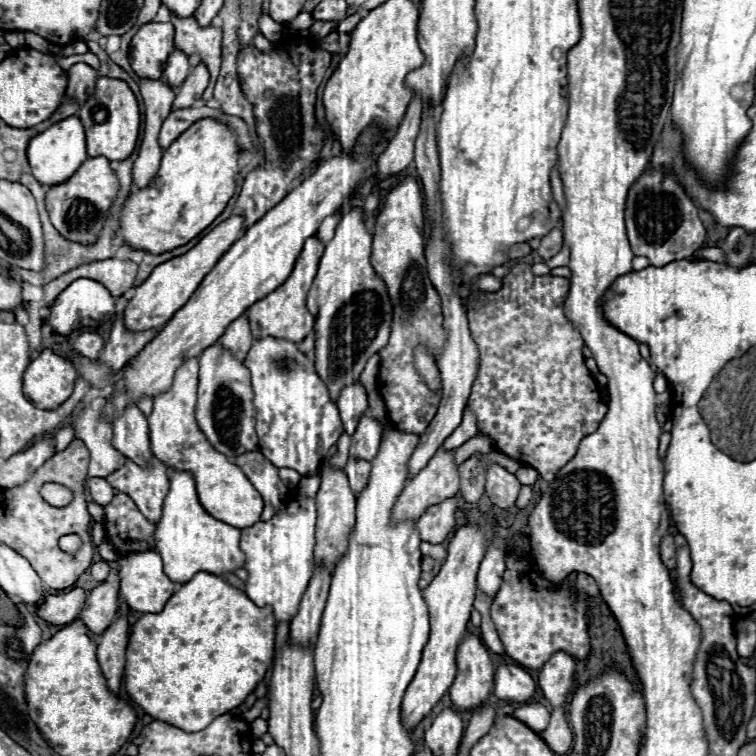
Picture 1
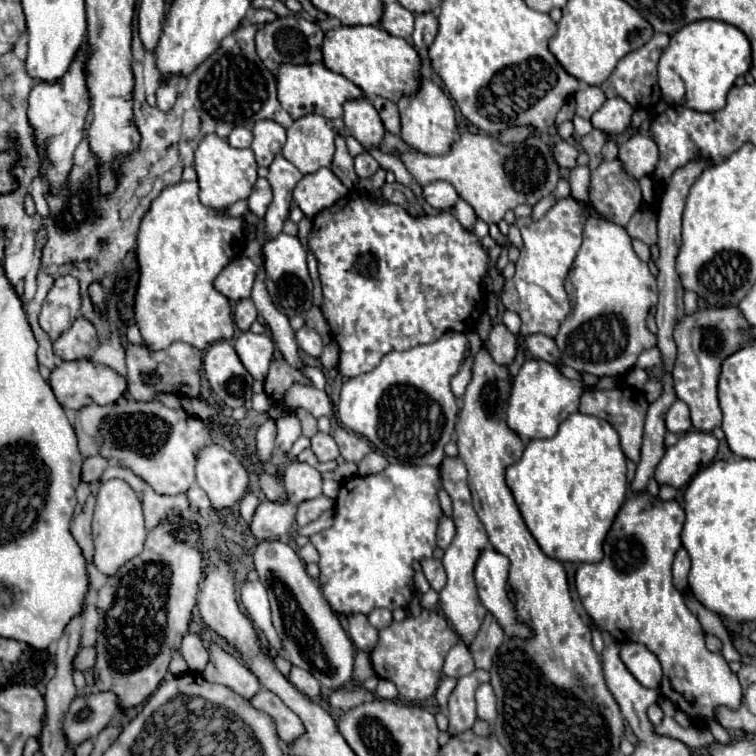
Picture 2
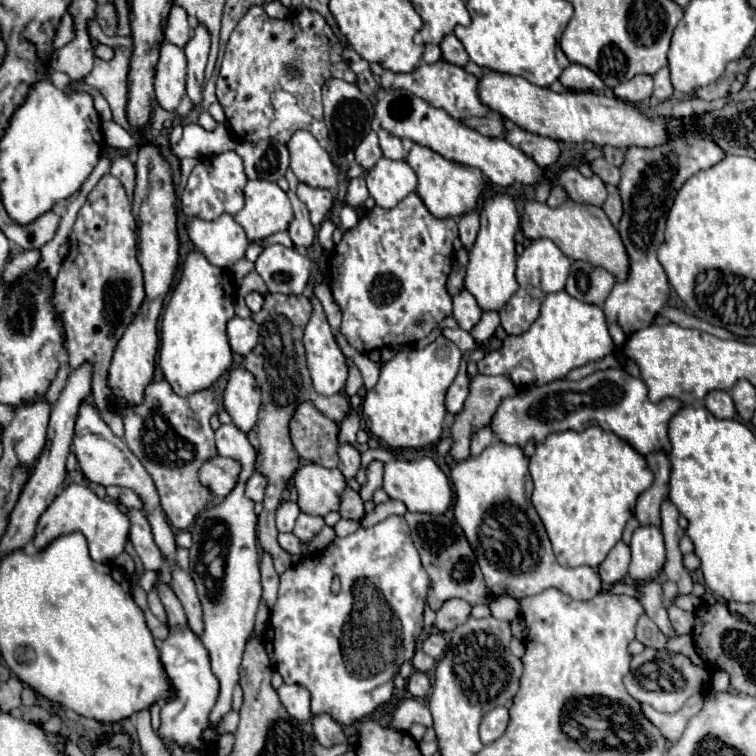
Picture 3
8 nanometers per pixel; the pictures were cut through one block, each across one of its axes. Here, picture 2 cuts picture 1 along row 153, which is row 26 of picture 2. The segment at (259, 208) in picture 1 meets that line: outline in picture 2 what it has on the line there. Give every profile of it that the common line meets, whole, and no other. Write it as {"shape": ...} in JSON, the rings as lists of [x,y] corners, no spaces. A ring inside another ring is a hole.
{"shape":[[[290,14],[286,18],[276,18],[274,22],[264,24],[256,32],[256,52],[258,52],[260,60],[264,62],[264,66],[274,76],[276,76],[276,68],[280,68],[280,64],[316,64],[316,62],[322,62],[322,42],[324,42],[322,28],[316,22],[306,20],[302,16],[296,16],[296,14]]]}

